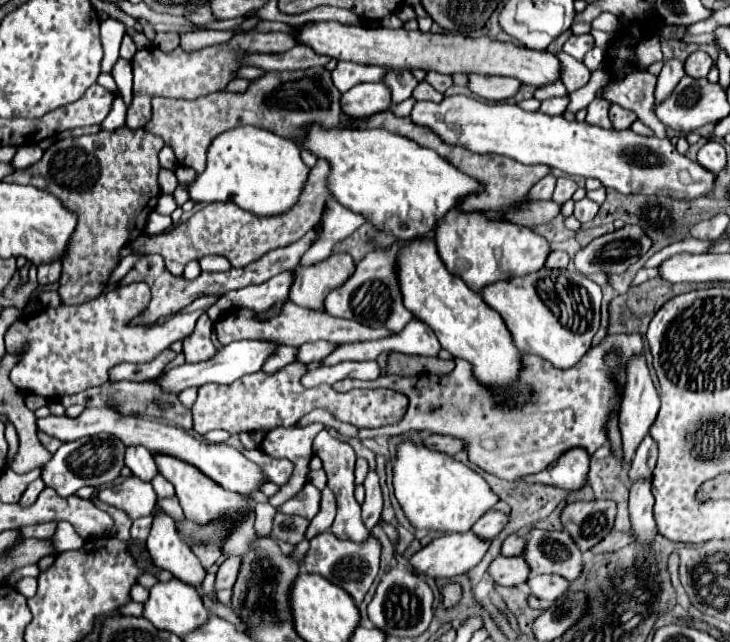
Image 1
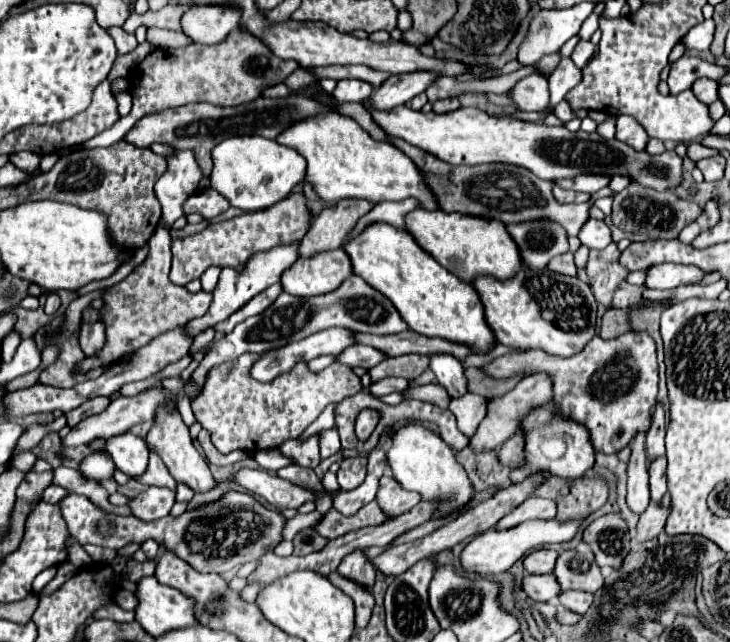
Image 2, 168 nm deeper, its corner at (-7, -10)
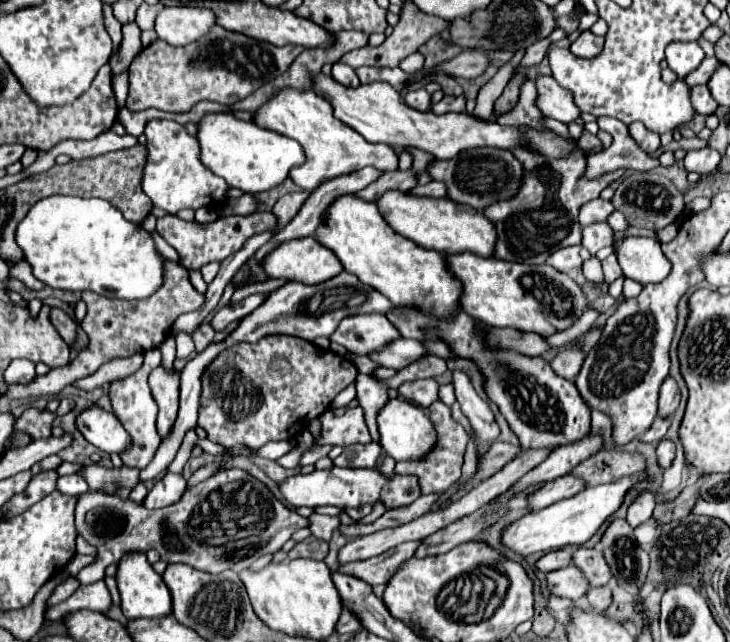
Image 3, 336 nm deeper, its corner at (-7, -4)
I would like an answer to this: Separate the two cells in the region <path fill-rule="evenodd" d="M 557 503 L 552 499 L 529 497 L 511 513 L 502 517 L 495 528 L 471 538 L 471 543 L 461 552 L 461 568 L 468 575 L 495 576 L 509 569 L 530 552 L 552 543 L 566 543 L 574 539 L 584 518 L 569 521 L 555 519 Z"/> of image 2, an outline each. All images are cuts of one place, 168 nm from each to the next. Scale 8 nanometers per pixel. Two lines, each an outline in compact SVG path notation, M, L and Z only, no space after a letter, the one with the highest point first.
M529 497L520 503L511 513L502 517L496 526L497 530L510 529L519 523L535 519L554 519L557 514L557 503L552 499Z
M584 518L571 519L569 521L558 519L535 519L519 523L510 529L497 530L492 528L480 535L471 538L471 543L461 552L461 568L468 575L495 576L509 569L530 552L543 548L552 543L566 543L574 539L576 532L580 529Z

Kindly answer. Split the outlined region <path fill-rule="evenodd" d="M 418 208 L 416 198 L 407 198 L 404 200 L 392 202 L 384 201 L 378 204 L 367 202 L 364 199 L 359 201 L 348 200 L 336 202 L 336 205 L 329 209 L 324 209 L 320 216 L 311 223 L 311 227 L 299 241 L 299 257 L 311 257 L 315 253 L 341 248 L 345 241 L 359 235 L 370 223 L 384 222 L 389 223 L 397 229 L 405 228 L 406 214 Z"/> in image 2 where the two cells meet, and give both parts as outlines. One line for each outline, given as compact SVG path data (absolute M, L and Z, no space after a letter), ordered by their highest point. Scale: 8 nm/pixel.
M407 198L396 202L384 201L374 204L374 208L366 215L363 215L356 223L356 226L352 228L352 231L347 235L347 240L359 235L360 231L363 231L364 227L367 227L370 223L384 222L397 227L397 229L403 229L405 228L406 214L416 208L418 208L416 198Z
M359 199L336 202L331 208L322 210L299 241L299 257L311 257L315 253L341 248L352 228L372 208L374 203Z

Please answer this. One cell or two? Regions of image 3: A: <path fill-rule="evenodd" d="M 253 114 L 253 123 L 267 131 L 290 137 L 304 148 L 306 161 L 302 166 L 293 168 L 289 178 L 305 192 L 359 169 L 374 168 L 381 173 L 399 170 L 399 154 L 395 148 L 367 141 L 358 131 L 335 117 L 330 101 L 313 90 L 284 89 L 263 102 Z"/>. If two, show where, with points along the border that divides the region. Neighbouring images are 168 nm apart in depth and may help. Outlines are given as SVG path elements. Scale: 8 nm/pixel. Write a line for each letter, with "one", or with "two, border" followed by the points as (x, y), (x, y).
A: one

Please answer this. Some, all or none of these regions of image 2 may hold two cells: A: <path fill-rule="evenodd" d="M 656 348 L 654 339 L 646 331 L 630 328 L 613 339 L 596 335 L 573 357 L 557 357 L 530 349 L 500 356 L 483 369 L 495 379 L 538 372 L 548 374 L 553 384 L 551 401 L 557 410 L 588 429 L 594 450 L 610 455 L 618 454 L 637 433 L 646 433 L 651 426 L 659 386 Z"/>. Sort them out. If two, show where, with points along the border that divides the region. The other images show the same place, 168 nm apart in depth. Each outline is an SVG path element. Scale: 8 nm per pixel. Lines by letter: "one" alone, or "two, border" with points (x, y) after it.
A: one

